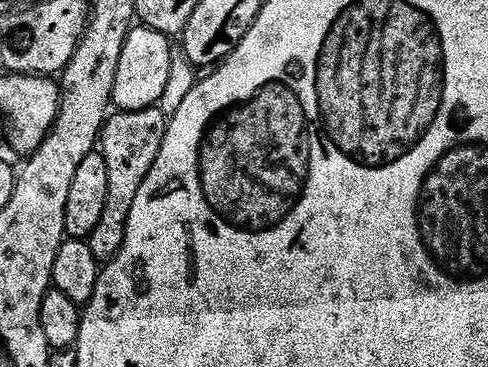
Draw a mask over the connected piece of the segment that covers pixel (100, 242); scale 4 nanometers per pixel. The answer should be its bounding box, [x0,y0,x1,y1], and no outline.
[88,107,167,262]

